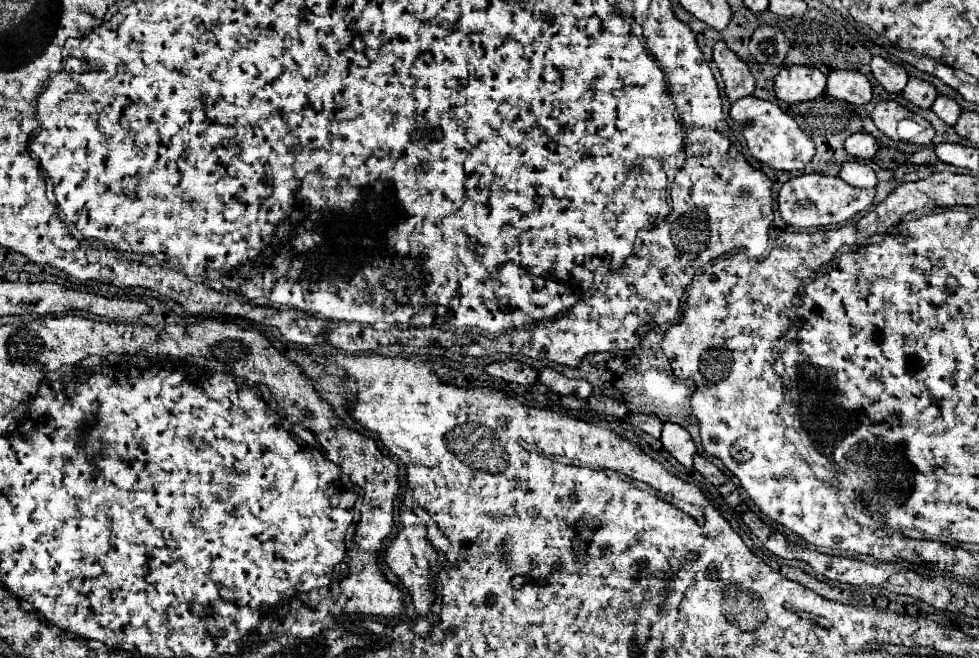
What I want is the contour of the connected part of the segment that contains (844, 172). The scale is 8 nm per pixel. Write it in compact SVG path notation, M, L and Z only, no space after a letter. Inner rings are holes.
M842 162L840 174L844 182L856 186L856 188L872 188L876 186L876 174L868 164L862 162Z

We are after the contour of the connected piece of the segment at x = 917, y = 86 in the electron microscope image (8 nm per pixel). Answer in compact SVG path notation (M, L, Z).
M910 78L906 88L902 90L902 96L906 100L910 100L918 108L930 108L932 102L936 100L938 92L936 92L936 88L930 82L920 80L920 78Z

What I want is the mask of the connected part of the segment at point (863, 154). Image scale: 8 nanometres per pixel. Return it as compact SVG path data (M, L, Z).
M860 132L860 134L852 134L846 140L844 148L846 148L848 154L852 154L856 158L868 158L868 160L872 160L876 156L880 144L878 144L878 140L874 136Z

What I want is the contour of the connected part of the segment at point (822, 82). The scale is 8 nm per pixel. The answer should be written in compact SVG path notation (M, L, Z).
M784 66L776 76L774 90L784 102L814 100L826 88L826 74L814 66Z

